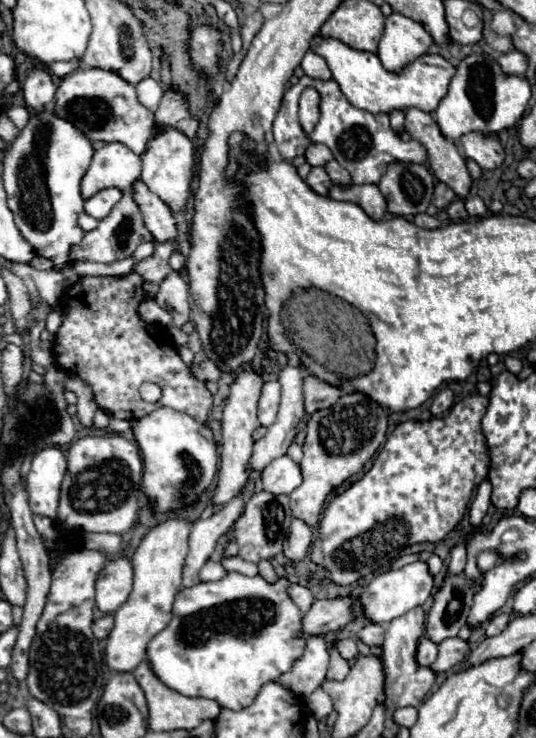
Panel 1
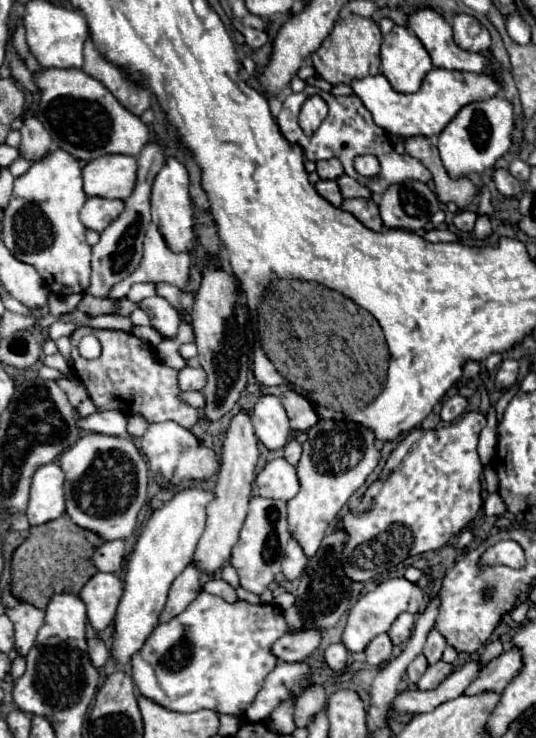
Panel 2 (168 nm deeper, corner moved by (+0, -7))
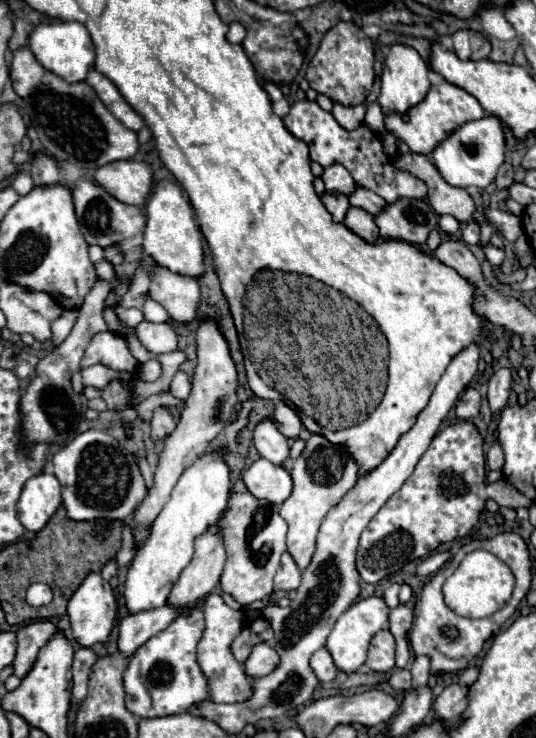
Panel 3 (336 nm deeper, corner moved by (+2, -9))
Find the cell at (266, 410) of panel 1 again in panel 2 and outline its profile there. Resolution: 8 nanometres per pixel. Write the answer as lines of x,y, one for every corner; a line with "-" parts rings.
261,396
253,410
253,428
267,450
283,448
291,438
291,428
283,404
277,396

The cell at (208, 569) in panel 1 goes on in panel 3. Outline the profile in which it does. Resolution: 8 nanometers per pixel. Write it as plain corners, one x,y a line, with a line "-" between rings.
209,594
203,602
205,612
205,632
197,646
197,660
209,678
209,694
213,702
245,702
253,696
253,682
245,668
231,656
229,644
233,642
233,636
241,630
241,624
245,620
245,614
241,610
233,610
225,604
225,600
219,594

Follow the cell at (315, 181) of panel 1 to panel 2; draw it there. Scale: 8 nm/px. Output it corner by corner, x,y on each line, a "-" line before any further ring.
319,180
317,184
315,184
315,188
317,188
317,192
327,200
327,202
331,202
333,206
341,206
341,202
343,202
343,196
341,196
341,190
339,190
339,186
337,186
337,182
335,180

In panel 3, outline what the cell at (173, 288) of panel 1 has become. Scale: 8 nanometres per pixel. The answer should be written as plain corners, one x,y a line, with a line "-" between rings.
143,320
135,328
135,332
137,332
137,338
141,340
141,344
155,354
177,350
177,332
173,330
173,326
169,322

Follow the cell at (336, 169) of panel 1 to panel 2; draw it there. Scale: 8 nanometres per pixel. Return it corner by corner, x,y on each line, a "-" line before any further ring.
341,176
341,178
337,180
337,184
339,184
339,188
341,188
343,198
371,198
371,196
373,196
371,190
367,190
367,186
359,184
359,182
357,182
355,178
351,178
351,176

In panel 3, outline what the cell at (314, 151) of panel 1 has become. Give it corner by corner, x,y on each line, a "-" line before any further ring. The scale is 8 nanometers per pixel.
333,164
333,166
325,168
323,174
321,174
321,178
325,182
325,190
327,192
349,194
355,188
355,180
351,178
351,174
341,164

